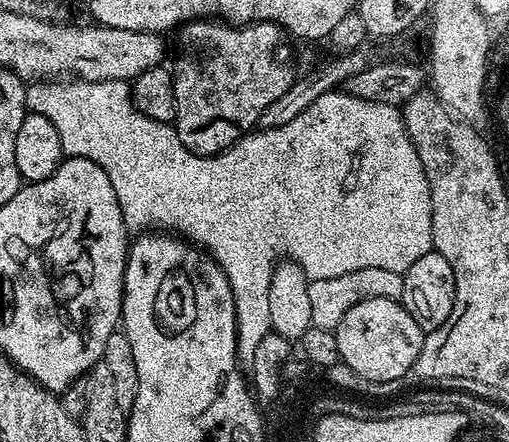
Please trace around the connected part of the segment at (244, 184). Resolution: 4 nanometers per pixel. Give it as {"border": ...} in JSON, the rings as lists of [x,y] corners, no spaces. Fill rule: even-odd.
{"border":[[[45,80],[29,85],[24,92],[24,105],[33,114],[41,114],[46,116],[46,120],[50,120],[50,124],[54,124],[54,129],[58,132],[58,140],[62,140],[62,148],[65,155],[70,158],[85,158],[86,160],[94,160],[94,164],[98,164],[102,168],[102,172],[106,172],[106,176],[110,176],[110,185],[114,187],[114,196],[118,196],[118,208],[122,208],[122,216],[124,223],[128,225],[129,231],[132,232],[175,232],[177,235],[183,236],[185,239],[191,240],[201,250],[212,255],[212,259],[220,265],[222,272],[226,272],[226,276],[230,280],[230,288],[234,292],[234,308],[236,309],[236,360],[241,367],[251,367],[254,360],[254,348],[258,348],[260,341],[270,333],[272,326],[269,313],[269,291],[271,284],[271,276],[276,270],[282,256],[287,255],[291,261],[304,270],[305,276],[309,280],[330,280],[330,276],[346,276],[346,272],[358,272],[358,268],[390,268],[390,272],[398,272],[403,274],[410,268],[410,264],[414,264],[414,260],[418,260],[418,256],[426,256],[426,252],[432,249],[432,201],[430,200],[430,184],[426,180],[426,172],[422,168],[422,160],[418,160],[418,152],[414,148],[414,144],[410,140],[410,136],[404,127],[404,120],[401,111],[390,104],[378,104],[374,100],[358,100],[358,96],[347,92],[333,92],[324,94],[317,100],[313,106],[306,108],[306,112],[302,112],[298,116],[294,116],[294,120],[290,120],[290,124],[282,124],[278,128],[270,128],[262,130],[253,129],[251,132],[239,138],[230,149],[224,151],[223,154],[195,154],[193,150],[188,150],[182,144],[182,140],[178,140],[178,132],[175,125],[159,122],[158,120],[150,120],[150,116],[146,116],[141,110],[136,109],[136,105],[132,102],[132,87],[128,82],[122,80],[102,80],[101,82],[82,82],[79,80]]]}

